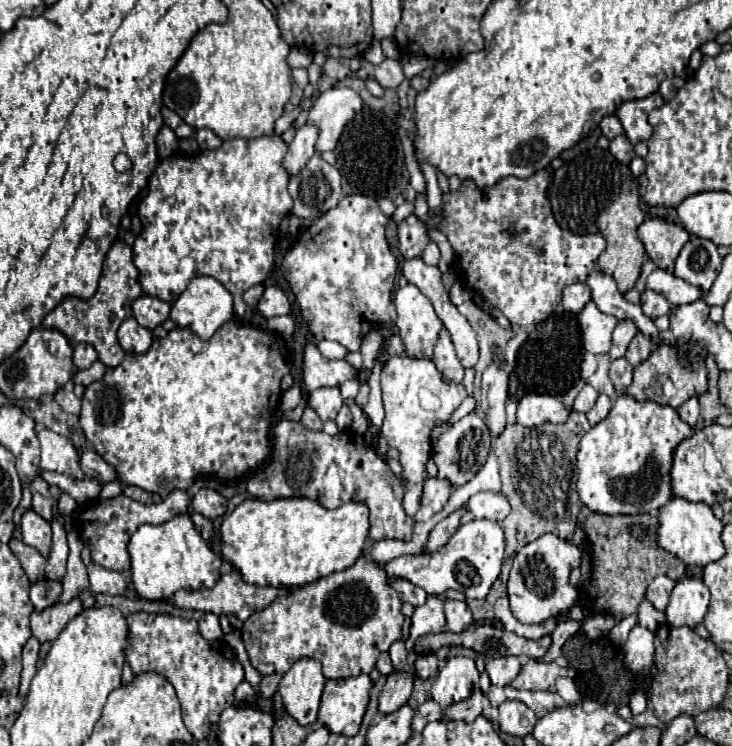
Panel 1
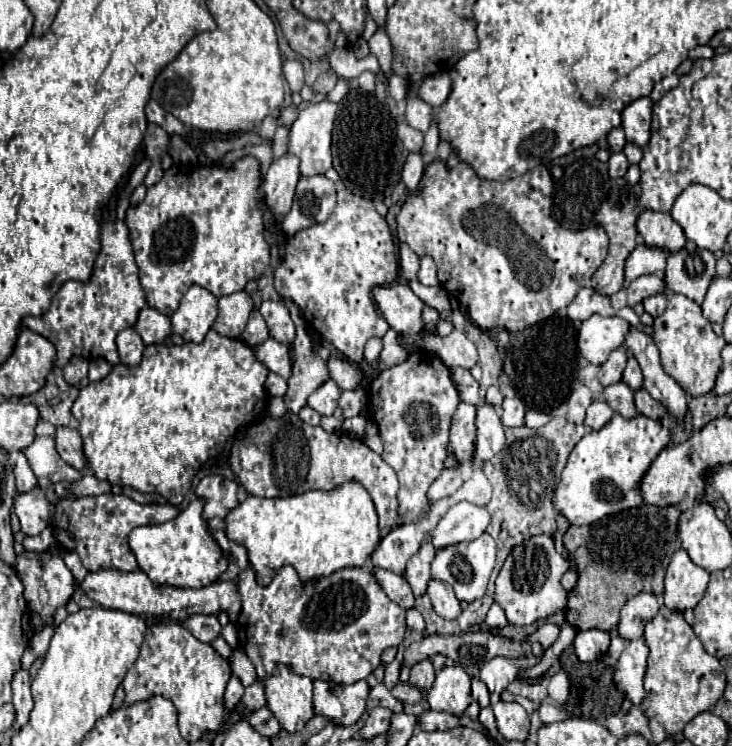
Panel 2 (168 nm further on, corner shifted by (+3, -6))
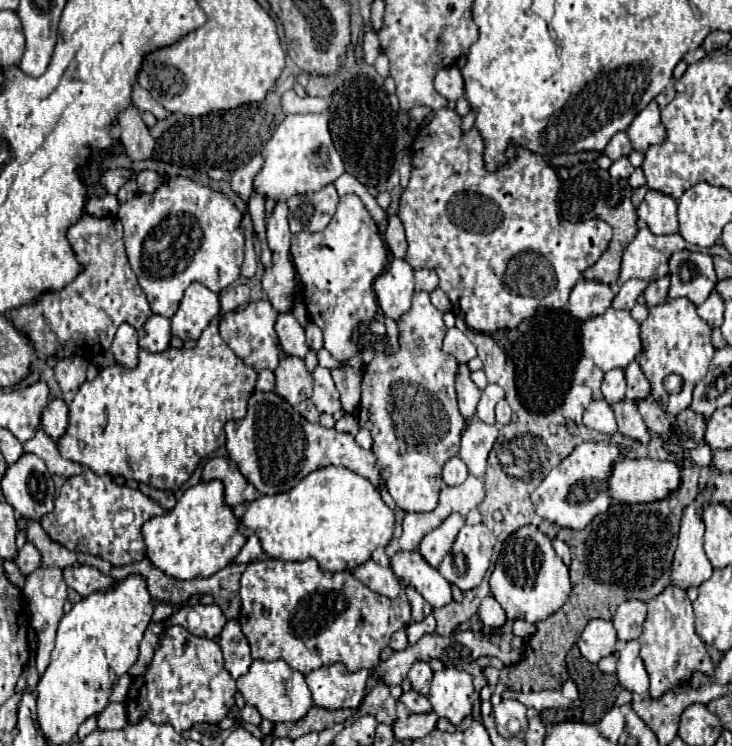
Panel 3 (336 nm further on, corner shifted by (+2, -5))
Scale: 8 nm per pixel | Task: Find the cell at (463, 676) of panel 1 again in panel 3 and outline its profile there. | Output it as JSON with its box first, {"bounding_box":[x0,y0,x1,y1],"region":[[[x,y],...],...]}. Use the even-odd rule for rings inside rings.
{"bounding_box":[430,668,474,726],"region":[[[444,668],[434,672],[430,686],[432,710],[458,726],[468,714],[472,714],[474,686],[472,676],[458,668]]]}

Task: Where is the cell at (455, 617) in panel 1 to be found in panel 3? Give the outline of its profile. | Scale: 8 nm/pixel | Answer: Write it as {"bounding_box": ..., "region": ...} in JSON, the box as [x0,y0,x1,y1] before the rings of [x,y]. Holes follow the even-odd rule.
{"bounding_box":[390,552,452,608],"region":[[[398,552],[390,558],[390,566],[402,586],[412,584],[434,608],[442,608],[452,602],[450,584],[418,552]]]}

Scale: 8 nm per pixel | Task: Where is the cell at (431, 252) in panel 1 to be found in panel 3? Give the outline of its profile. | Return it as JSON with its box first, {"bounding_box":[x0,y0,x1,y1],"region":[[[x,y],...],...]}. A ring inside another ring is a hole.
{"bounding_box":[414,268,438,292],"region":[[[420,268],[414,272],[414,278],[416,278],[416,290],[424,290],[424,292],[432,292],[438,288],[438,276],[436,272],[428,270],[428,268]]]}

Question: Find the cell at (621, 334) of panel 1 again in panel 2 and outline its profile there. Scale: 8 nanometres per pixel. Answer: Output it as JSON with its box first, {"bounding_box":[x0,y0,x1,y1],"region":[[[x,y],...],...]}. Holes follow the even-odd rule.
{"bounding_box":[599,347,627,387],"region":[[[625,347],[615,349],[615,353],[611,353],[611,357],[601,365],[599,383],[603,387],[609,387],[613,383],[619,383],[621,381],[621,375],[623,375],[623,369],[625,369],[625,363],[627,363]]]}

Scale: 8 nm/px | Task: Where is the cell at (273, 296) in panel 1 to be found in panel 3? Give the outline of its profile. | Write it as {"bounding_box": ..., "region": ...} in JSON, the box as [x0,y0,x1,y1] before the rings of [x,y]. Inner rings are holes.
{"bounding_box":[276,312,308,358],"region":[[[282,312],[282,314],[278,314],[276,334],[278,334],[280,346],[282,346],[282,350],[284,350],[286,354],[300,356],[300,358],[306,356],[308,346],[306,346],[304,328],[298,324],[298,320],[292,316],[292,312]]]}

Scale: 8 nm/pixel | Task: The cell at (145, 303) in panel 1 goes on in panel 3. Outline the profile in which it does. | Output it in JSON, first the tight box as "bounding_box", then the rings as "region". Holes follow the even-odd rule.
{"bounding_box":[140,314,170,352],"region":[[[152,314],[144,328],[140,330],[140,348],[150,352],[162,352],[170,346],[170,320]]]}

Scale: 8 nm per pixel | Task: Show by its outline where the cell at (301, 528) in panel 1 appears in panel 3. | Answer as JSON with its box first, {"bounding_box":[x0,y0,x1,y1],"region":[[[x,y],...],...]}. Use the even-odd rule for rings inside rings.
{"bounding_box":[240,466,394,572],"region":[[[326,466],[308,474],[290,492],[260,496],[258,500],[250,502],[240,518],[240,524],[250,528],[260,538],[262,550],[270,558],[284,562],[314,558],[324,572],[344,572],[364,564],[370,560],[374,550],[384,548],[390,542],[394,532],[394,512],[384,504],[380,492],[370,484],[368,478],[342,466]]]}

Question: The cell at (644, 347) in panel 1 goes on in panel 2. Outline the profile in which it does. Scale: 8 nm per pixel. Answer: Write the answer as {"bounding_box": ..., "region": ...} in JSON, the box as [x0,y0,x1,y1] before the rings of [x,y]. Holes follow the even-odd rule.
{"bounding_box":[623,357,643,391],"region":[[[629,357],[627,359],[627,367],[623,371],[623,381],[633,389],[633,391],[639,391],[643,387],[643,373],[639,369],[639,363],[635,361],[635,357]]]}

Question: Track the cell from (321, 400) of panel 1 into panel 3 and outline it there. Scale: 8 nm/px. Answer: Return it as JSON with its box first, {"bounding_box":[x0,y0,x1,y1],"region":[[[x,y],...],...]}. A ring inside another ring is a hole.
{"bounding_box":[312,366,340,414],"region":[[[316,366],[312,376],[314,376],[312,402],[316,404],[318,412],[326,412],[326,414],[338,412],[340,410],[340,396],[338,396],[338,390],[334,386],[334,380],[330,376],[330,370]]]}

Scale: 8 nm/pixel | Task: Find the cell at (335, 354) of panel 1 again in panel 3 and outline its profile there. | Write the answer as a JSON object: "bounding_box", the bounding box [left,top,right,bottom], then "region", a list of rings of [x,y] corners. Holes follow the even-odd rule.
{"bounding_box":[306,324,322,352],"region":[[[308,324],[306,328],[306,340],[308,340],[308,348],[310,350],[314,350],[314,352],[318,352],[320,348],[322,348],[322,332],[320,332],[320,328],[316,326],[316,324]]]}

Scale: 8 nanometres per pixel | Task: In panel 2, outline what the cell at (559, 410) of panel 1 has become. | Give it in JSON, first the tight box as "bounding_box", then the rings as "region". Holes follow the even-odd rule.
{"bounding_box":[501,399,525,427],"region":[[[505,399],[501,421],[505,427],[519,427],[523,425],[523,413],[525,413],[525,403],[521,399]]]}

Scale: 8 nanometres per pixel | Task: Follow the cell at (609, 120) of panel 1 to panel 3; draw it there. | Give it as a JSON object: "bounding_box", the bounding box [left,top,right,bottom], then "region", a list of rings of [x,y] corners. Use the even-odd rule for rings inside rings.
{"bounding_box":[604,132,632,160],"region":[[[618,132],[606,146],[604,154],[610,158],[610,160],[618,160],[620,156],[628,156],[632,152],[632,144],[626,136],[626,132]]]}

